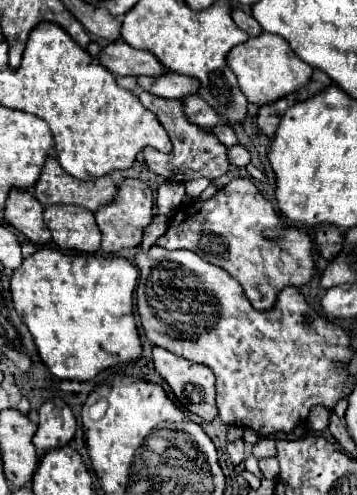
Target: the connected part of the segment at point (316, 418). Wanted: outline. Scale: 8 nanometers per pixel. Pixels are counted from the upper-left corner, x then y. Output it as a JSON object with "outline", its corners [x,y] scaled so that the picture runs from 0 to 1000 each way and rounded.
{"outline":[[[877,822],[871,826],[871,834],[866,834],[866,842],[860,842],[860,851],[866,851],[866,863],[877,867],[877,871],[905,871],[916,859],[922,859],[922,826],[916,822]]]}

